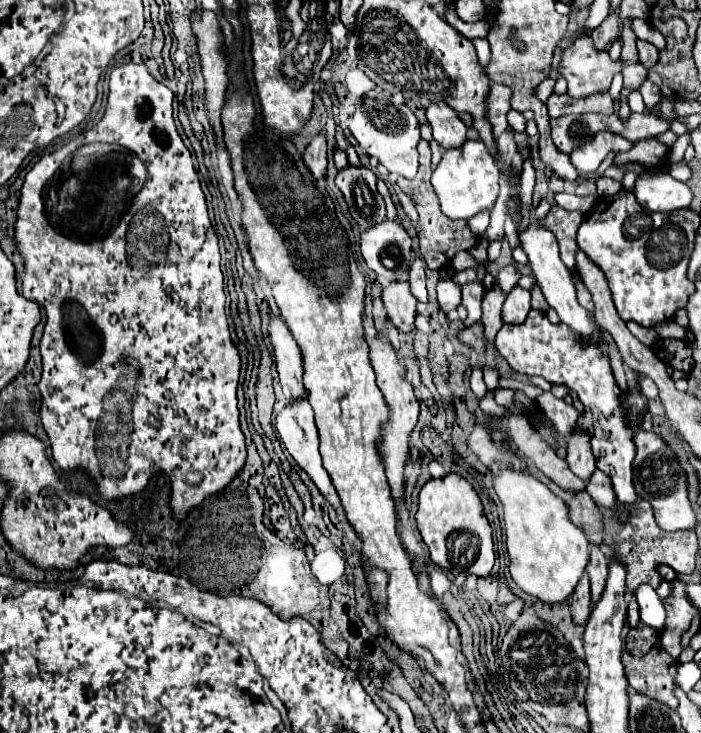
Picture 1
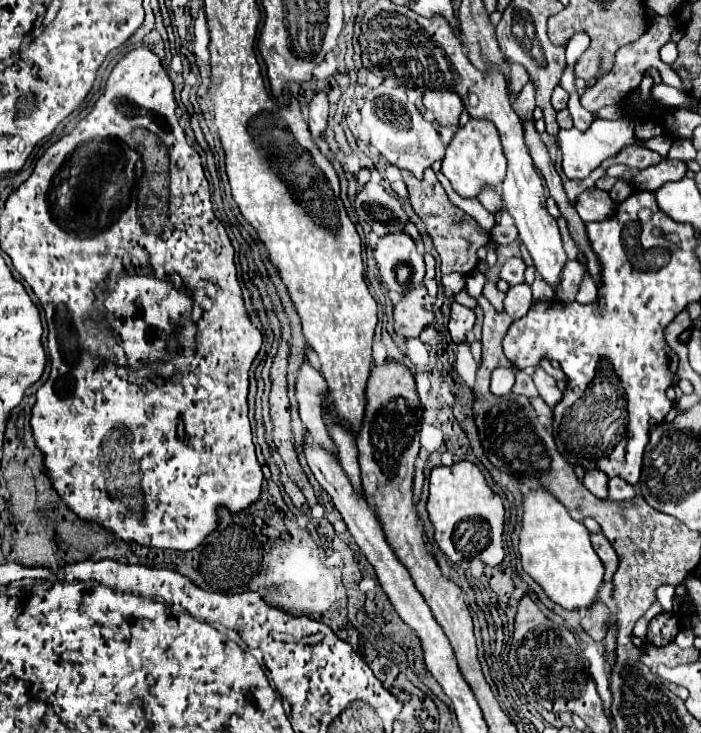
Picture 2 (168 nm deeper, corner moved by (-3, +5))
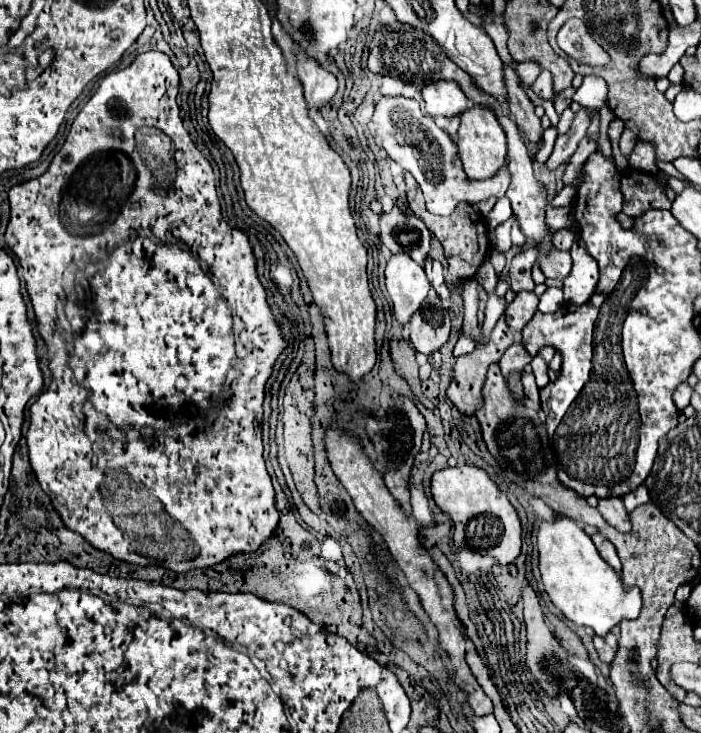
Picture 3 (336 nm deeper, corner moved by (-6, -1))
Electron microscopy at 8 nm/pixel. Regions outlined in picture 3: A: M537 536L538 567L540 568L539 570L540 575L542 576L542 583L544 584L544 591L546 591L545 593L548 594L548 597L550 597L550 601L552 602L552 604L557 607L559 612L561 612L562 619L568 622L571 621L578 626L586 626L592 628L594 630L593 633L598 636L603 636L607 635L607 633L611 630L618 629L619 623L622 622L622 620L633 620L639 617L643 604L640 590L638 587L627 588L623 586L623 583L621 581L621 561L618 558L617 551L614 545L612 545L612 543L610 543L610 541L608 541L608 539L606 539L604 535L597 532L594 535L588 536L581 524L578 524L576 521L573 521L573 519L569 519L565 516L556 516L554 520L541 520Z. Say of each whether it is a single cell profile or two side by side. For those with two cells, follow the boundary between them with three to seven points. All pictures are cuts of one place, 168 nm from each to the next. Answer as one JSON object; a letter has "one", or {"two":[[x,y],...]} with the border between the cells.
{"A":{"two":[[591,536],[591,541],[599,556],[620,576]]}}

